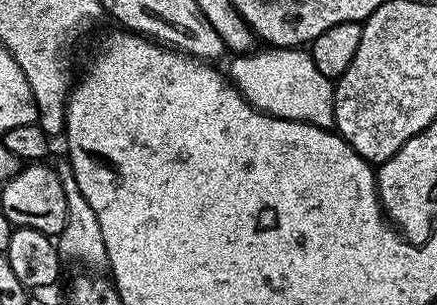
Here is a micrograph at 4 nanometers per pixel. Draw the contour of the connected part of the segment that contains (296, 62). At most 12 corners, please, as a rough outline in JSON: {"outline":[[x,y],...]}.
{"outline":[[308,50],[241,53],[227,70],[249,106],[334,126],[334,80]]}

